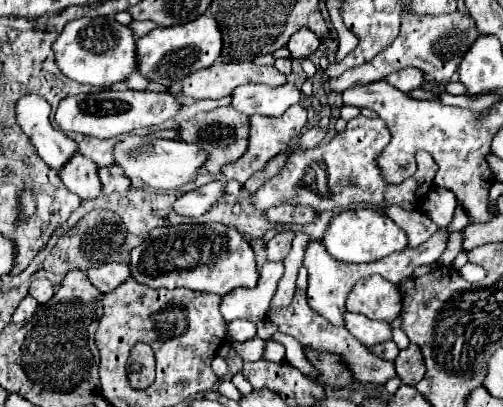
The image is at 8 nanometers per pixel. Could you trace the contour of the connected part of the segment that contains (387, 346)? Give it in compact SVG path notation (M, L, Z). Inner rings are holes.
M390 340L390 342L382 342L382 344L372 346L370 352L372 352L372 354L378 354L378 356L382 356L382 358L386 358L386 360L394 360L400 350L398 350L398 346Z

